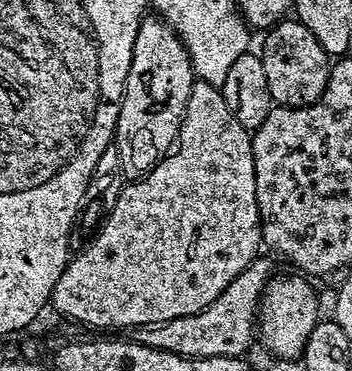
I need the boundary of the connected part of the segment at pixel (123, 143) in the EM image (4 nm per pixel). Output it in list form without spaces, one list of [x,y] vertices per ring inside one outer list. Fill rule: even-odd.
[[[160,17],[142,19],[141,28],[135,37],[135,53],[131,53],[131,69],[127,73],[125,95],[121,98],[115,136],[115,146],[121,162],[121,174],[126,180],[142,179],[173,150],[177,135],[181,132],[181,122],[187,109],[187,97],[191,93],[194,82],[193,66],[181,38]]]

